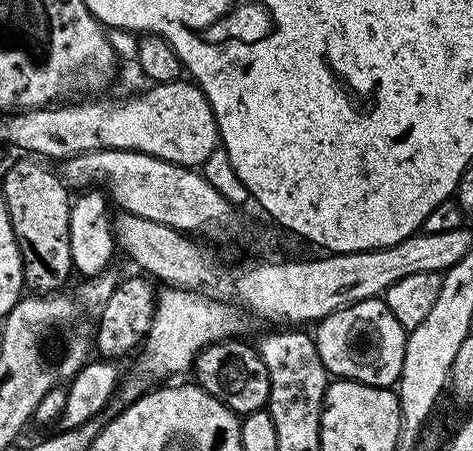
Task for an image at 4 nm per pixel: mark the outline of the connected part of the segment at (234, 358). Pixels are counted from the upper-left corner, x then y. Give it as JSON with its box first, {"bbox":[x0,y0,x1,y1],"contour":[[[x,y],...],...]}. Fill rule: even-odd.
{"bbox":[193,339,271,415],"contour":[[[243,339],[204,344],[203,350],[195,356],[193,381],[206,393],[213,395],[213,399],[217,399],[222,405],[228,405],[236,415],[246,415],[258,409],[266,409],[271,384],[269,371],[265,371],[265,363],[258,348],[239,340]]]}

